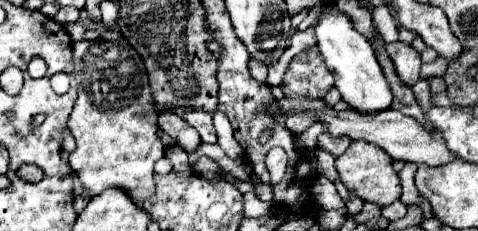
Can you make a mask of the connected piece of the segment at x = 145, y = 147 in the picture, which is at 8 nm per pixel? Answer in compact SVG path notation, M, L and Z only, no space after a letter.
M106 30L96 42L74 44L74 64L78 100L68 124L76 140L70 166L82 182L84 192L80 196L94 198L106 188L120 188L128 192L134 204L144 202L154 194L154 164L164 156L164 144L156 134L158 112L140 54L120 32Z

